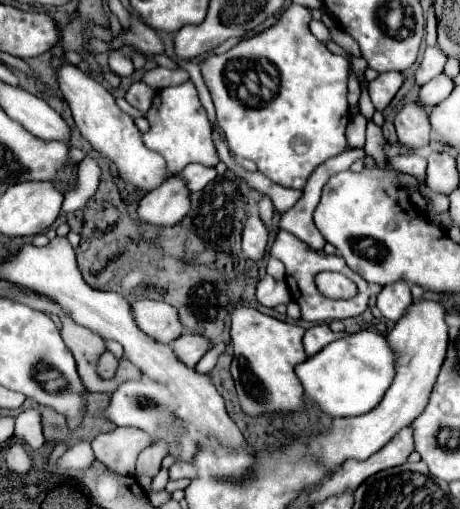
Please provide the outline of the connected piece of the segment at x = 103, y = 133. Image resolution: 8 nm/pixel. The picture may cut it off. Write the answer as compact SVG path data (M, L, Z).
M64 64L56 72L56 82L64 94L64 100L68 102L68 106L72 110L74 122L76 122L78 130L82 132L82 136L102 156L106 156L108 160L112 160L118 166L118 172L126 182L130 182L132 186L136 186L140 190L152 190L168 178L164 158L144 146L142 134L136 128L134 120L116 106L114 96L100 82L86 76L78 66L72 66L72 64Z

